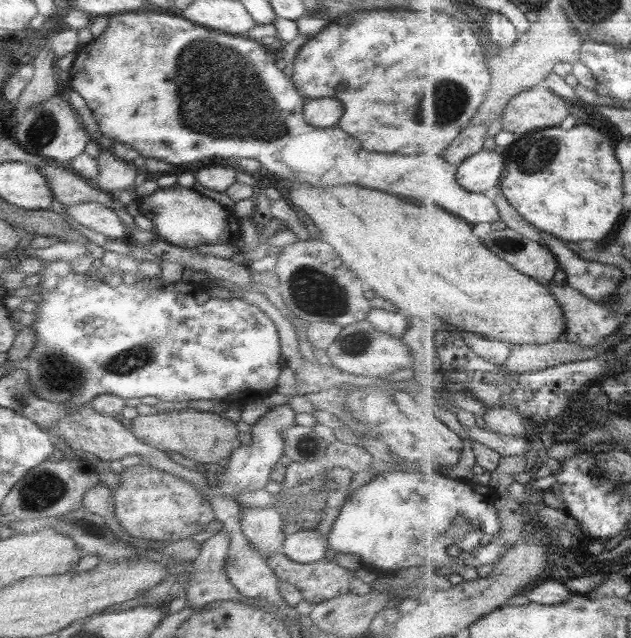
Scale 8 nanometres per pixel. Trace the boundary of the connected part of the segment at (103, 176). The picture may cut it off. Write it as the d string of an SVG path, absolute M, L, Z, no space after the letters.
M103 149L95 162L97 174L92 185L98 190L116 194L134 186L134 167L116 158L108 149Z

